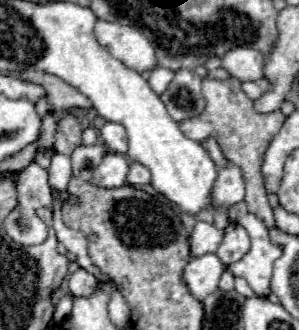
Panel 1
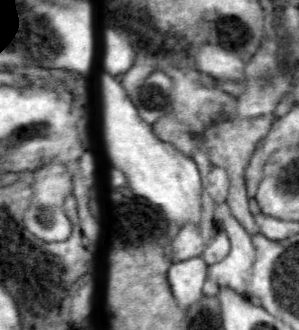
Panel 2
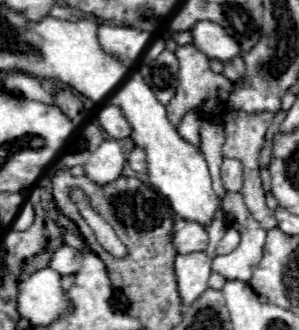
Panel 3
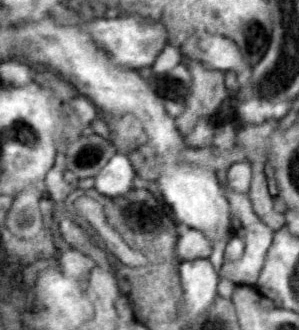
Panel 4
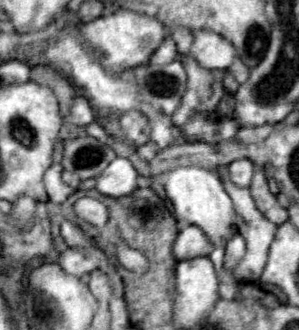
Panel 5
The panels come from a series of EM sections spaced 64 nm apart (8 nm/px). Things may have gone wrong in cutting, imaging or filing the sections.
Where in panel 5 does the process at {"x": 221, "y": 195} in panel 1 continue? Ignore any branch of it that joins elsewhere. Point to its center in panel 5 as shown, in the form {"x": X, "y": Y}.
{"x": 242, "y": 171}

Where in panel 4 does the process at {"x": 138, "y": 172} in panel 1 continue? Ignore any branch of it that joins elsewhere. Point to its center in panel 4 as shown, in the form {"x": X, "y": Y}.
{"x": 153, "y": 167}

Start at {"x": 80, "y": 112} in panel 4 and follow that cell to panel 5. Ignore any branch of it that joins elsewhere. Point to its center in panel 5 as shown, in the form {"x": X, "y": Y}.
{"x": 83, "y": 114}

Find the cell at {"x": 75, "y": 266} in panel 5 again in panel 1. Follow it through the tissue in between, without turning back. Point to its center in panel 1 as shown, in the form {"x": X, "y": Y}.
{"x": 82, "y": 284}

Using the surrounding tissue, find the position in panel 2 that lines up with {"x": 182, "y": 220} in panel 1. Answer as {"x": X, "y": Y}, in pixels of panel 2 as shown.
{"x": 169, "y": 222}

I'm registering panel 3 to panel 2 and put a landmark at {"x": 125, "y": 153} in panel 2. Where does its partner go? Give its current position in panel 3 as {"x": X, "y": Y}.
{"x": 144, "y": 137}

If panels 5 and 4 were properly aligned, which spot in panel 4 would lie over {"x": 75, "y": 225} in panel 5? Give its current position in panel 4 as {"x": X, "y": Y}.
{"x": 74, "y": 222}

